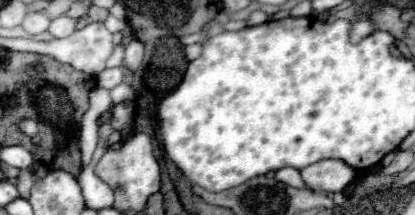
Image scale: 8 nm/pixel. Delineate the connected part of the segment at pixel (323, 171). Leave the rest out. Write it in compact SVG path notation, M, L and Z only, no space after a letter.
M321 160L303 168L301 176L309 190L341 192L355 178L355 170L341 160Z

